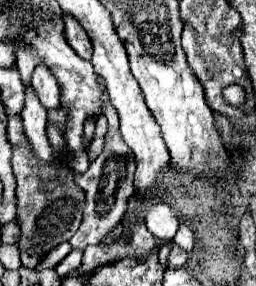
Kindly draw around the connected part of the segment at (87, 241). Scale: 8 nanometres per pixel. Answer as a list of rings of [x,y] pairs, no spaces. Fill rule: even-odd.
[[[104,87],[104,109],[102,113],[108,117],[108,133],[104,139],[104,151],[98,155],[98,159],[90,165],[90,169],[84,175],[76,173],[76,183],[84,189],[86,193],[86,207],[84,207],[84,217],[80,229],[72,235],[70,245],[74,249],[84,249],[86,245],[96,245],[100,239],[118,223],[122,221],[126,213],[126,199],[134,193],[132,179],[136,171],[136,163],[132,159],[130,147],[124,143],[119,131],[119,117],[116,109],[110,103],[109,95]],[[90,203],[90,205],[88,205]]]

